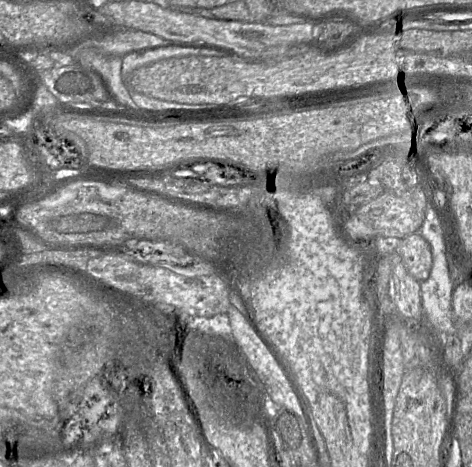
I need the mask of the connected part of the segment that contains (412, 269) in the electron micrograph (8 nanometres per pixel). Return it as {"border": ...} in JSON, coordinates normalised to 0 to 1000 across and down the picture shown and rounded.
{"border":[[[888,499],[852,510],[835,537],[850,548],[862,580],[883,602],[900,602],[915,574],[915,540],[909,520]]]}

